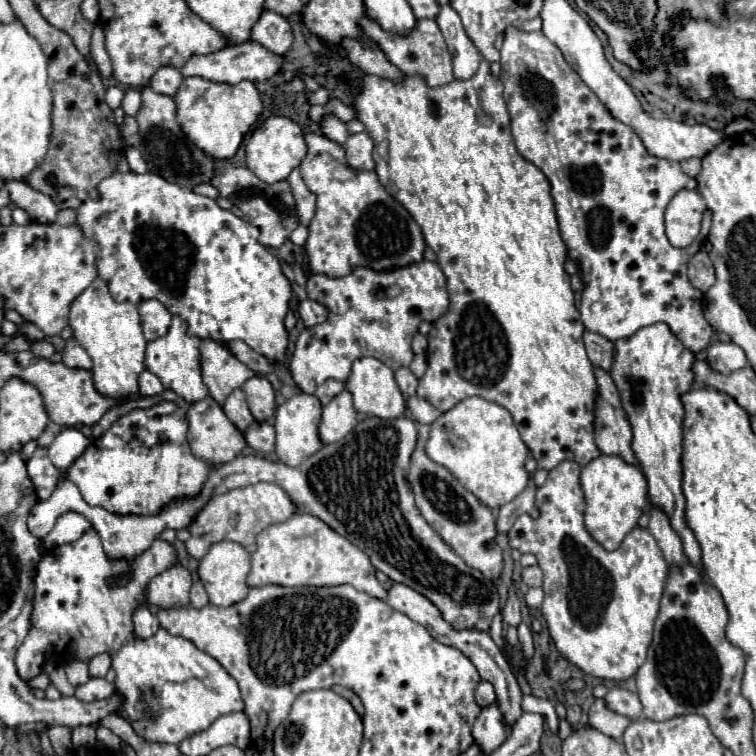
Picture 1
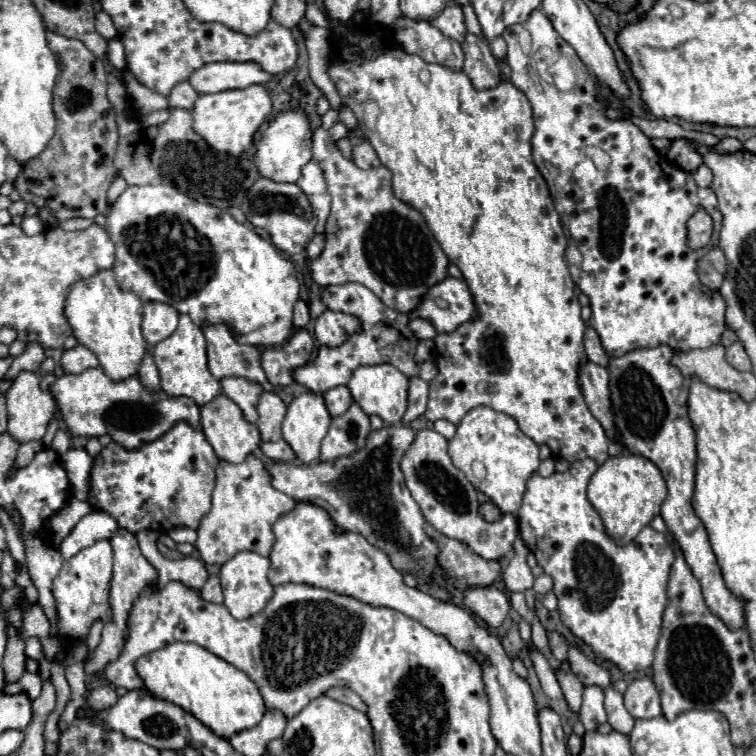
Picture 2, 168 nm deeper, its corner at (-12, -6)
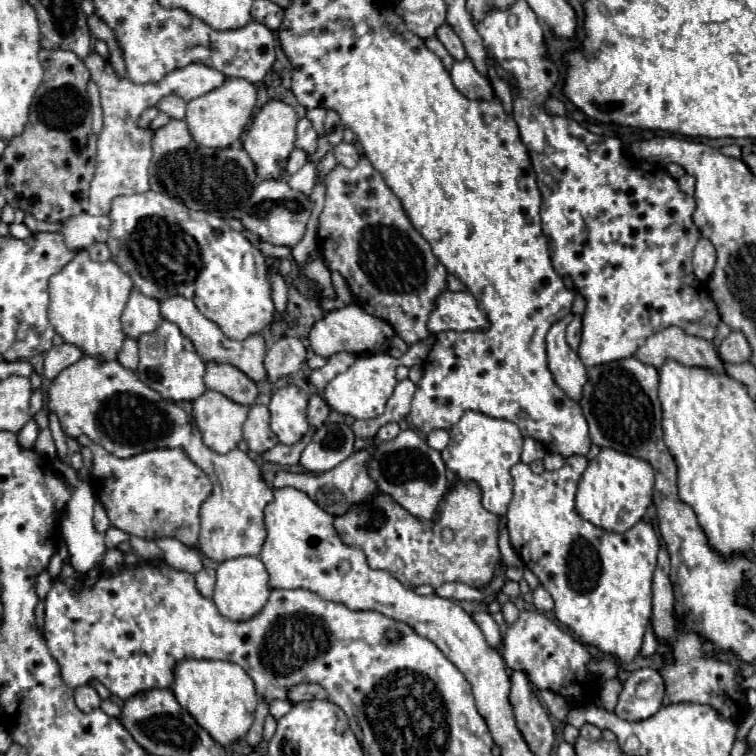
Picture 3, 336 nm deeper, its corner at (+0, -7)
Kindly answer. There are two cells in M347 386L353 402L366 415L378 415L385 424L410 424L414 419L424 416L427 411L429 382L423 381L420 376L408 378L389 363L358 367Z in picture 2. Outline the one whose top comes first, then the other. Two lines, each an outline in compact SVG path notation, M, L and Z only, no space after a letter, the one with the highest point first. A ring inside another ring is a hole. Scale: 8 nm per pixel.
M389 363L358 367L347 384L353 402L366 413L380 417L385 424L403 424L408 406L409 378Z
M420 376L409 378L408 406L403 422L410 424L414 419L425 415L429 396L429 382Z

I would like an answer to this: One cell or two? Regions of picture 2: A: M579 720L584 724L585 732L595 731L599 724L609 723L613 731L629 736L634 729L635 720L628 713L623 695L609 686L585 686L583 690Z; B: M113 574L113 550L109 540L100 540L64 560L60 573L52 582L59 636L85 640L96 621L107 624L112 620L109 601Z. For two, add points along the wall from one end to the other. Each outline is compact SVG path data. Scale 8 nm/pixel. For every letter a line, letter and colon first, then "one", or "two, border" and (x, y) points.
A: two, border (603, 688), (603, 706), (607, 721)
B: one

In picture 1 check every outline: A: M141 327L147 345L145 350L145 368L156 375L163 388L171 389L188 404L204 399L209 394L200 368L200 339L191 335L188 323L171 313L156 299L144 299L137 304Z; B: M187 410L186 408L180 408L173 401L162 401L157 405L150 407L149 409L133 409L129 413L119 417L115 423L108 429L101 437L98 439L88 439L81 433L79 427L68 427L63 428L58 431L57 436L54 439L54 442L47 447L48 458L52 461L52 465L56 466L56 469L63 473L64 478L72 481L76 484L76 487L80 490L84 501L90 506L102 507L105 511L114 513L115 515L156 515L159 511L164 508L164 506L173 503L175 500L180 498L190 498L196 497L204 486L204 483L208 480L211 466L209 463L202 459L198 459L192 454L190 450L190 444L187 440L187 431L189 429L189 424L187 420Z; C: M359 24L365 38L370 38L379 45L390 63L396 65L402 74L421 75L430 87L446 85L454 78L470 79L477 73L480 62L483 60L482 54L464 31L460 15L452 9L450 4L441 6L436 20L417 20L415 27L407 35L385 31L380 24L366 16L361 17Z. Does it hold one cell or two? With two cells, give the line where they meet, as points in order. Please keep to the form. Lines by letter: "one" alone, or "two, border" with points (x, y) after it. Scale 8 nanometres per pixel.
A: two, border (173, 316), (170, 319), (167, 331), (162, 336), (147, 342)
B: two, border (92, 439), (87, 447), (71, 463), (65, 474)
C: two, border (435, 20), (447, 51), (451, 56), (452, 75), (454, 77)

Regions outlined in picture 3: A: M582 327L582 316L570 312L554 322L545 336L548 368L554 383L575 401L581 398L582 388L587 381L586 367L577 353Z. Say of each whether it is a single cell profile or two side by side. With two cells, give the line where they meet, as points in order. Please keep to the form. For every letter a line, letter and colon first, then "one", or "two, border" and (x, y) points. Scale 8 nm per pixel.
A: two, border (573, 314), (565, 327), (564, 337), (567, 343), (576, 351)

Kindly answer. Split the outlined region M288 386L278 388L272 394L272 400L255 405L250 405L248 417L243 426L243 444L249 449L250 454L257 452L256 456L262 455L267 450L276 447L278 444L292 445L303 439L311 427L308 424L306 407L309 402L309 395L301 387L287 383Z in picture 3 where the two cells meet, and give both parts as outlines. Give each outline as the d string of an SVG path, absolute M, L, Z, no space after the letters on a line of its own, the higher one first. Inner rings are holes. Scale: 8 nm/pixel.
M287 385L278 388L266 405L270 412L271 430L281 444L292 445L303 439L311 427L306 415L309 395L297 385Z
M260 402L250 405L248 417L243 426L243 444L249 449L250 454L257 452L256 456L262 455L267 450L276 447L281 442L278 436L270 428L270 412L268 405Z

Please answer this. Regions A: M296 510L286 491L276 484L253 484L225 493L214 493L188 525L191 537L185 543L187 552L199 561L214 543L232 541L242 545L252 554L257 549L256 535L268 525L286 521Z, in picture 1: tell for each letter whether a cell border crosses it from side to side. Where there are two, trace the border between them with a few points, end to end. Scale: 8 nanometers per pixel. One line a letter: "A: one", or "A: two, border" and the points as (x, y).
A: one

